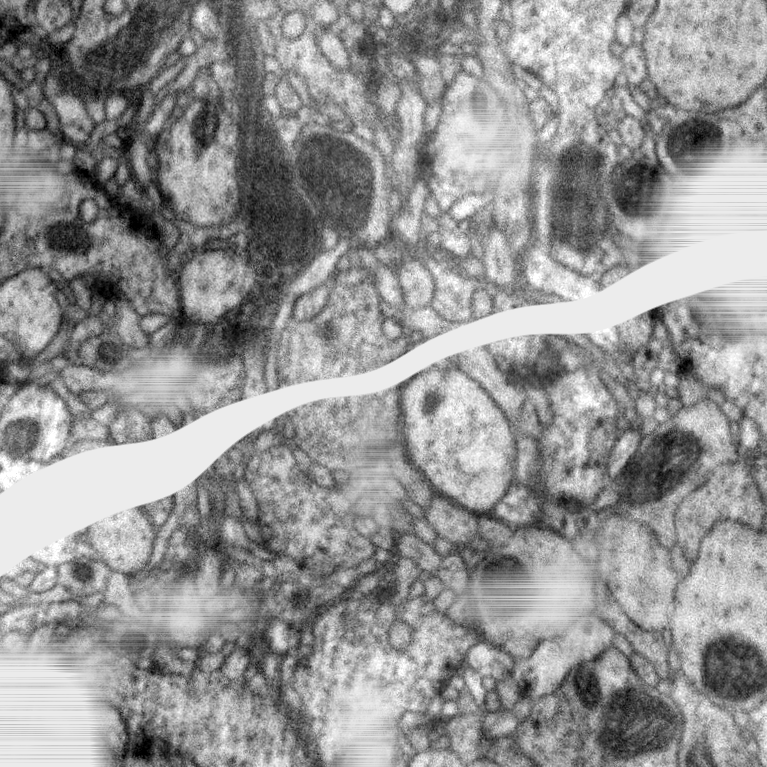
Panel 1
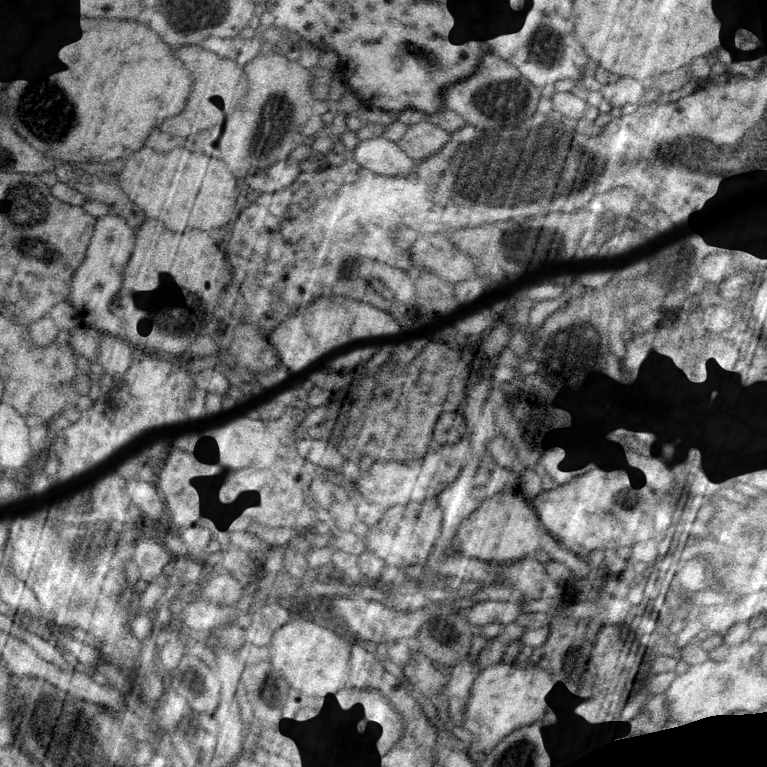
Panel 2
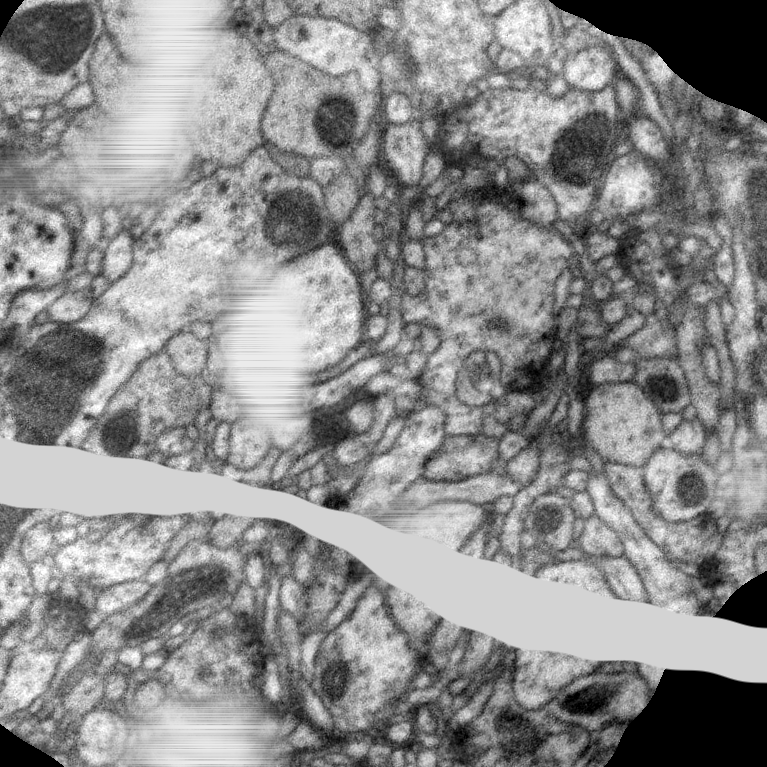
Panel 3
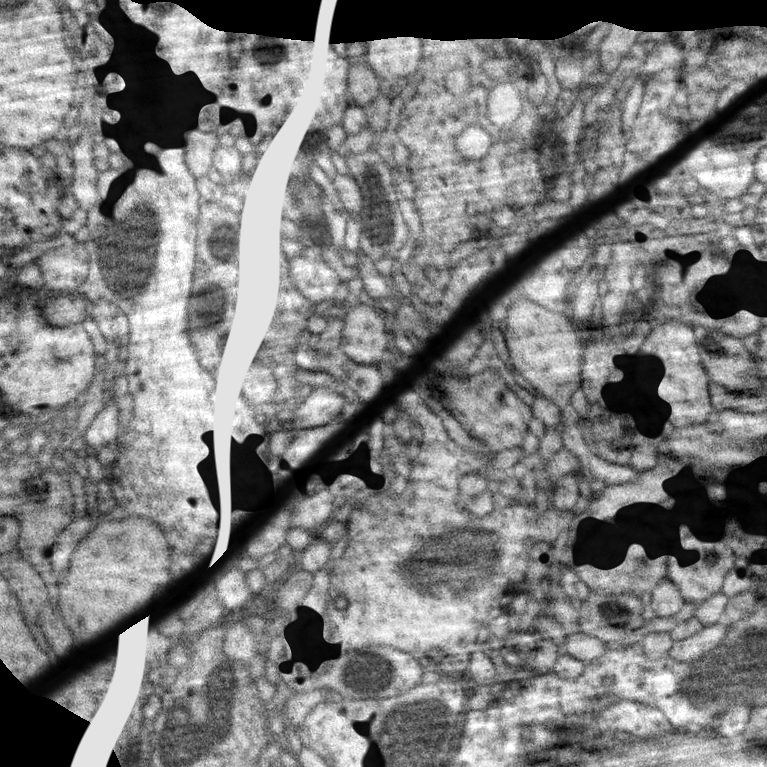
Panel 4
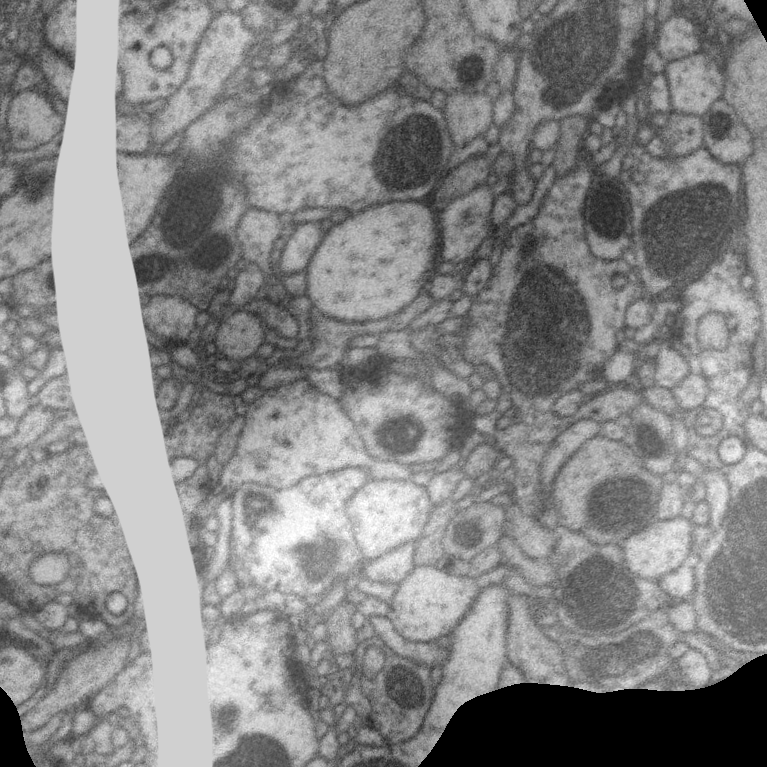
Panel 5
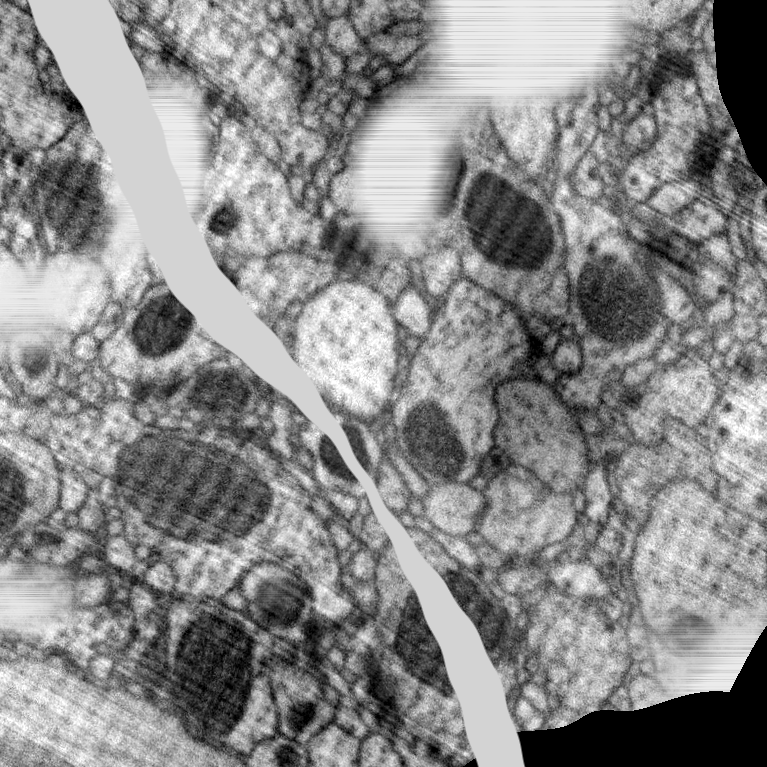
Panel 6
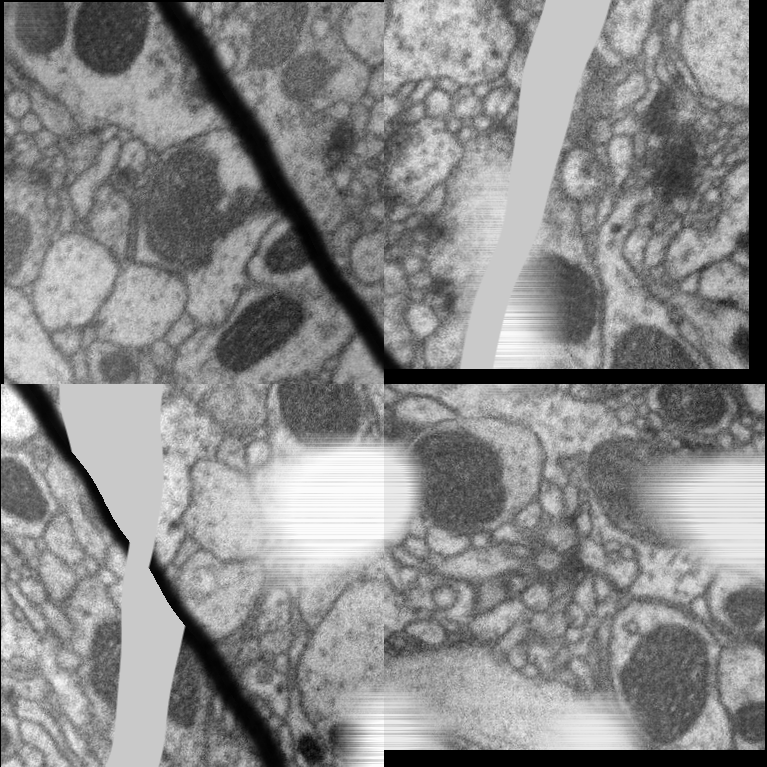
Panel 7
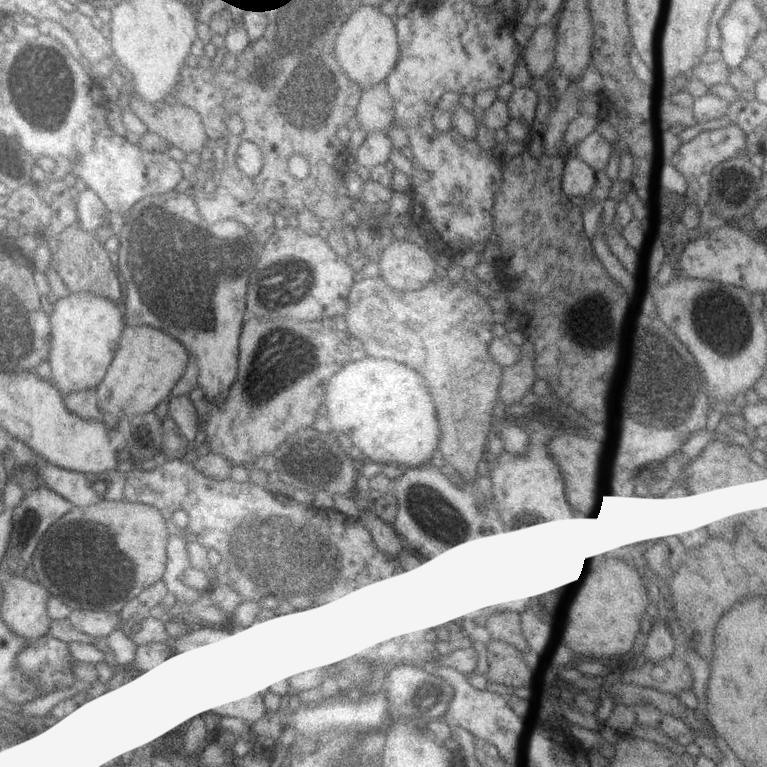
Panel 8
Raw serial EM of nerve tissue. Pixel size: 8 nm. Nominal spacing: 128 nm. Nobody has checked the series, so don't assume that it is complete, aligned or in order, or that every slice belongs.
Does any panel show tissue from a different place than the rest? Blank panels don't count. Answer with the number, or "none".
none

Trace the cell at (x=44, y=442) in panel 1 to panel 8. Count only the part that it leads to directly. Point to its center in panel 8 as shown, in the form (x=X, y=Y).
(x=23, y=609)

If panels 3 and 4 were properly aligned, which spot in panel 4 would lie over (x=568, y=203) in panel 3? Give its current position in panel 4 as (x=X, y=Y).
(x=431, y=699)

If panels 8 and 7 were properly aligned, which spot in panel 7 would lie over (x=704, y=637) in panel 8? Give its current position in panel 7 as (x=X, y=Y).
(x=314, y=619)

